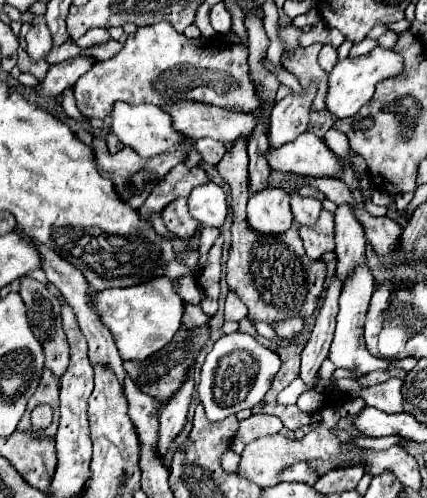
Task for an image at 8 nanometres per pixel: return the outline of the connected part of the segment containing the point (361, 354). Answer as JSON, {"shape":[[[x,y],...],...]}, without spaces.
{"shape":[[[367,262],[359,264],[351,272],[351,278],[347,278],[345,284],[343,284],[343,292],[341,292],[341,298],[339,298],[341,308],[339,308],[339,314],[337,314],[335,338],[333,338],[333,344],[331,344],[331,350],[329,350],[329,360],[337,368],[347,368],[347,370],[367,374],[367,372],[373,372],[373,370],[385,370],[391,364],[391,362],[383,360],[383,358],[377,358],[377,356],[369,354],[367,346],[363,342],[363,322],[365,322],[365,314],[367,314],[373,290],[375,290],[375,278],[373,278],[373,272],[367,266]]]}

